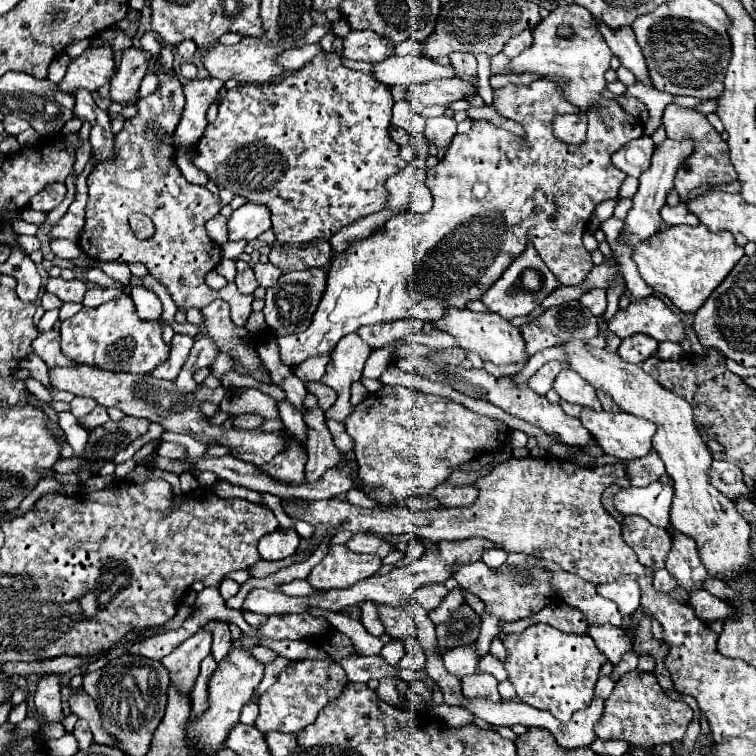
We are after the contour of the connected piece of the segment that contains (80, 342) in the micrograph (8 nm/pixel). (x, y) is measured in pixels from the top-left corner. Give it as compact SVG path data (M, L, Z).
M128 295L112 299L96 309L84 307L74 317L60 325L62 353L76 363L106 369L146 375L170 357L170 347L162 341L162 327L158 321L144 321L136 315L134 303Z

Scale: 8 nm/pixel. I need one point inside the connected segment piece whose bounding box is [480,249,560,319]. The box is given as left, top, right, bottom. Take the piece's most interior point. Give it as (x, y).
(527, 281)

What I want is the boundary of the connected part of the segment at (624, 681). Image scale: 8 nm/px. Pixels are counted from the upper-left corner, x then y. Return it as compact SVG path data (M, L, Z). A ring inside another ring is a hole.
M632 671L616 683L612 695L606 699L602 717L594 725L594 733L600 739L622 739L630 745L650 751L656 745L666 745L682 739L692 717L694 713L684 701L672 701L670 697L666 697L654 673Z

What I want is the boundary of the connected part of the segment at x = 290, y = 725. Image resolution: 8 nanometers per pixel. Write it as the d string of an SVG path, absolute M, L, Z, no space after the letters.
M330 657L326 659L302 659L302 661L292 661L286 665L286 669L278 675L278 681L256 699L260 707L260 715L256 719L256 729L266 733L266 731L280 731L280 733L298 733L314 719L318 713L330 703L336 701L344 687L348 685L348 677L344 669L332 661Z

